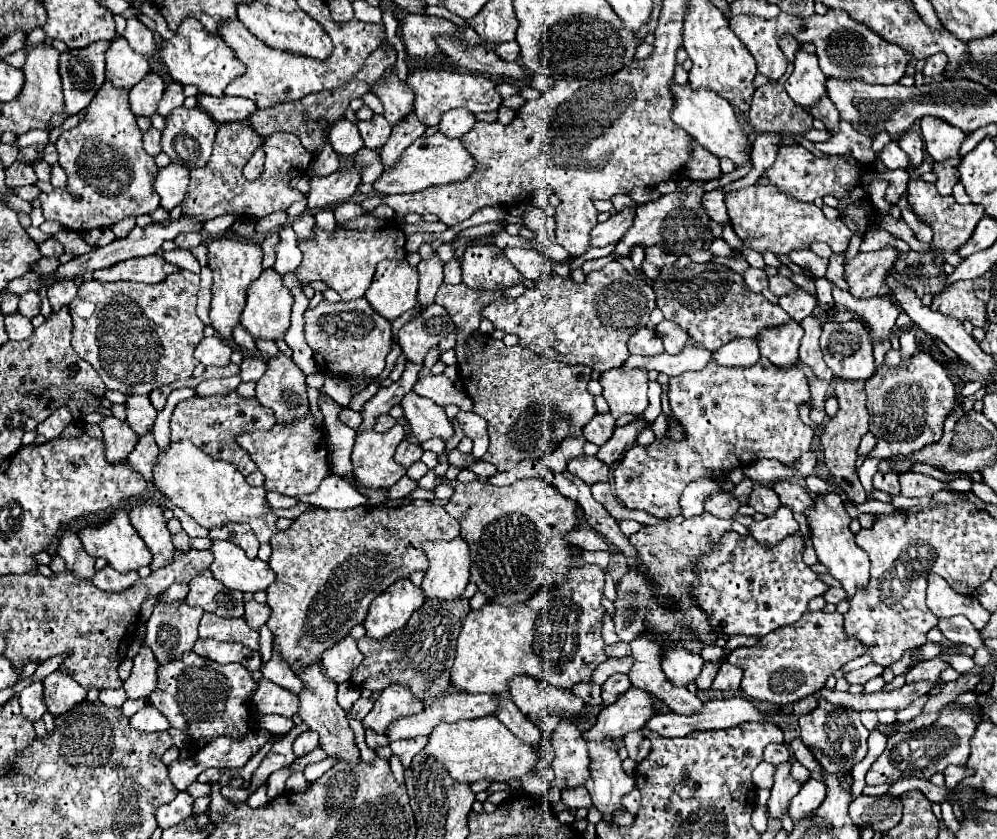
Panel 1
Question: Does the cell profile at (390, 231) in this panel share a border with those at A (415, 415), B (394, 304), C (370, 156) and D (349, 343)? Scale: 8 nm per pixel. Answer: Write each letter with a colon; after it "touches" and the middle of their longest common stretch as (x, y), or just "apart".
A: apart
B: touches (375, 269)
C: apart
D: touches (351, 299)

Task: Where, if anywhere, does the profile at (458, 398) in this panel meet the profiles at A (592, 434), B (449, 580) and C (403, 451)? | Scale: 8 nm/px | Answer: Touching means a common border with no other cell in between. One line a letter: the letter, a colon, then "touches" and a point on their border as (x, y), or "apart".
A: apart
B: apart
C: apart

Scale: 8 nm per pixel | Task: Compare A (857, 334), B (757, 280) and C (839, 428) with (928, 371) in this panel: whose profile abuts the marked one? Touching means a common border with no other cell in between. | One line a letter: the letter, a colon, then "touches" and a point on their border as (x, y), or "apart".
A: touches (870, 376)
B: apart
C: touches (866, 406)

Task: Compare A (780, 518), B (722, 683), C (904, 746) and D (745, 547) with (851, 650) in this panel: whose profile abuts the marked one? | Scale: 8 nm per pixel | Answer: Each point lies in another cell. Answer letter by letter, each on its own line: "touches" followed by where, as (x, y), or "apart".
A: apart
B: touches (739, 668)
C: apart
D: touches (784, 626)

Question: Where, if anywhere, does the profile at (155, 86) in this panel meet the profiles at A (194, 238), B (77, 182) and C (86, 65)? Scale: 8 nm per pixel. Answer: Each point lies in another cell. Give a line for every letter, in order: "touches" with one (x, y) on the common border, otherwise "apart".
A: apart
B: touches (129, 104)
C: apart

